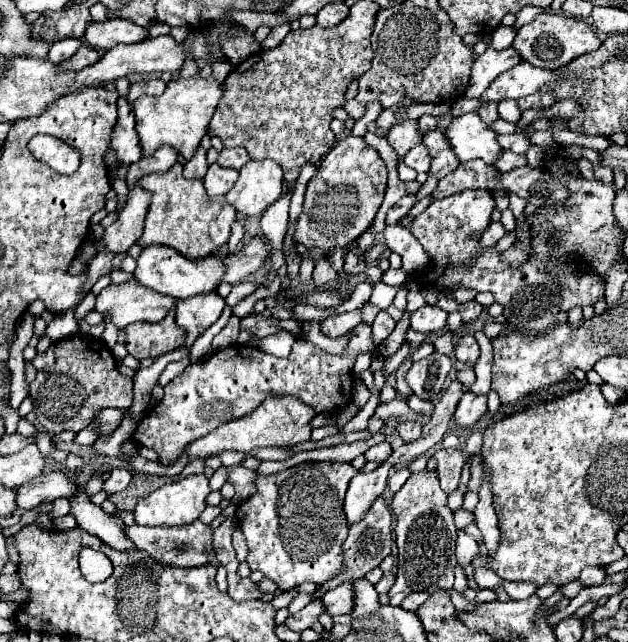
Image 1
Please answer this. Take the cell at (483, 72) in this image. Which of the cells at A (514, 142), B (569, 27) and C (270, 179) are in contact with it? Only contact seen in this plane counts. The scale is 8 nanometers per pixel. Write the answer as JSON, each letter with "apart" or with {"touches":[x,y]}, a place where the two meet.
{"A":"apart","B":{"touches":[518,52]},"C":"apart"}

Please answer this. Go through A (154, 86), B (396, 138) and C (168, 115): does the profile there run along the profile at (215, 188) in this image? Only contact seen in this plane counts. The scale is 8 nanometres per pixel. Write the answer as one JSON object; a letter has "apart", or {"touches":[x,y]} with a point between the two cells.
{"A":"apart","B":"apart","C":"apart"}

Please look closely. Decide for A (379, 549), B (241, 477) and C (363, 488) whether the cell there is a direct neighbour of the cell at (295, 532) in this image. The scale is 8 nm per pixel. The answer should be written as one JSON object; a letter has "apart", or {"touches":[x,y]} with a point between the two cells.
{"A":{"touches":[342,559]},"B":{"touches":[253,494]},"C":{"touches":[344,498]}}

